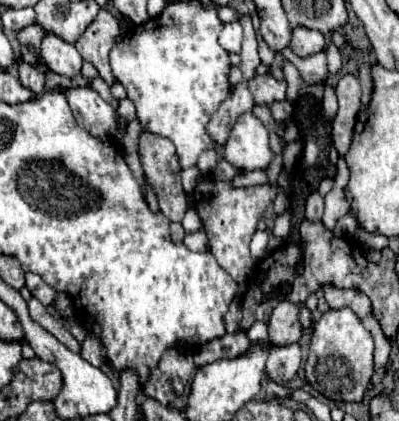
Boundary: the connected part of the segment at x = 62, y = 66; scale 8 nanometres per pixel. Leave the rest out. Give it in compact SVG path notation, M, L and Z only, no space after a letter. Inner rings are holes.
M47 34L41 44L41 54L53 72L67 76L67 78L75 78L77 74L81 74L83 60L77 48L73 44L67 44L59 36Z

